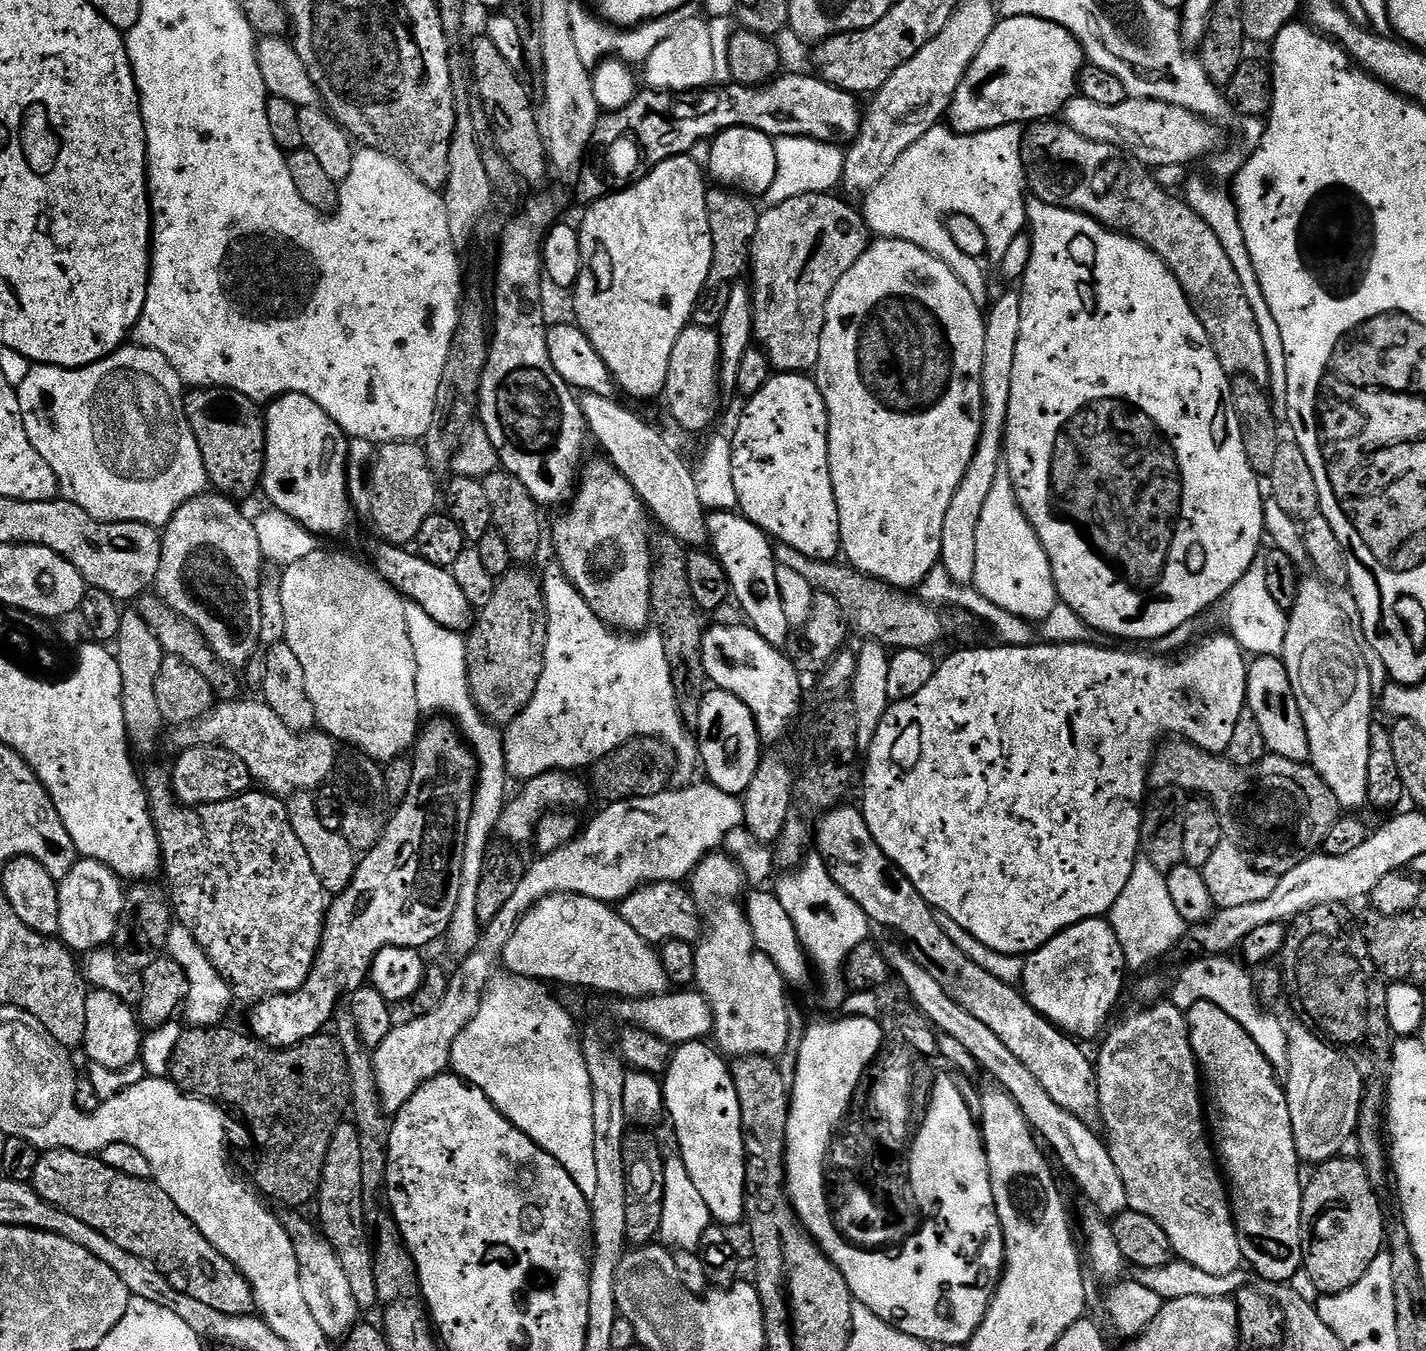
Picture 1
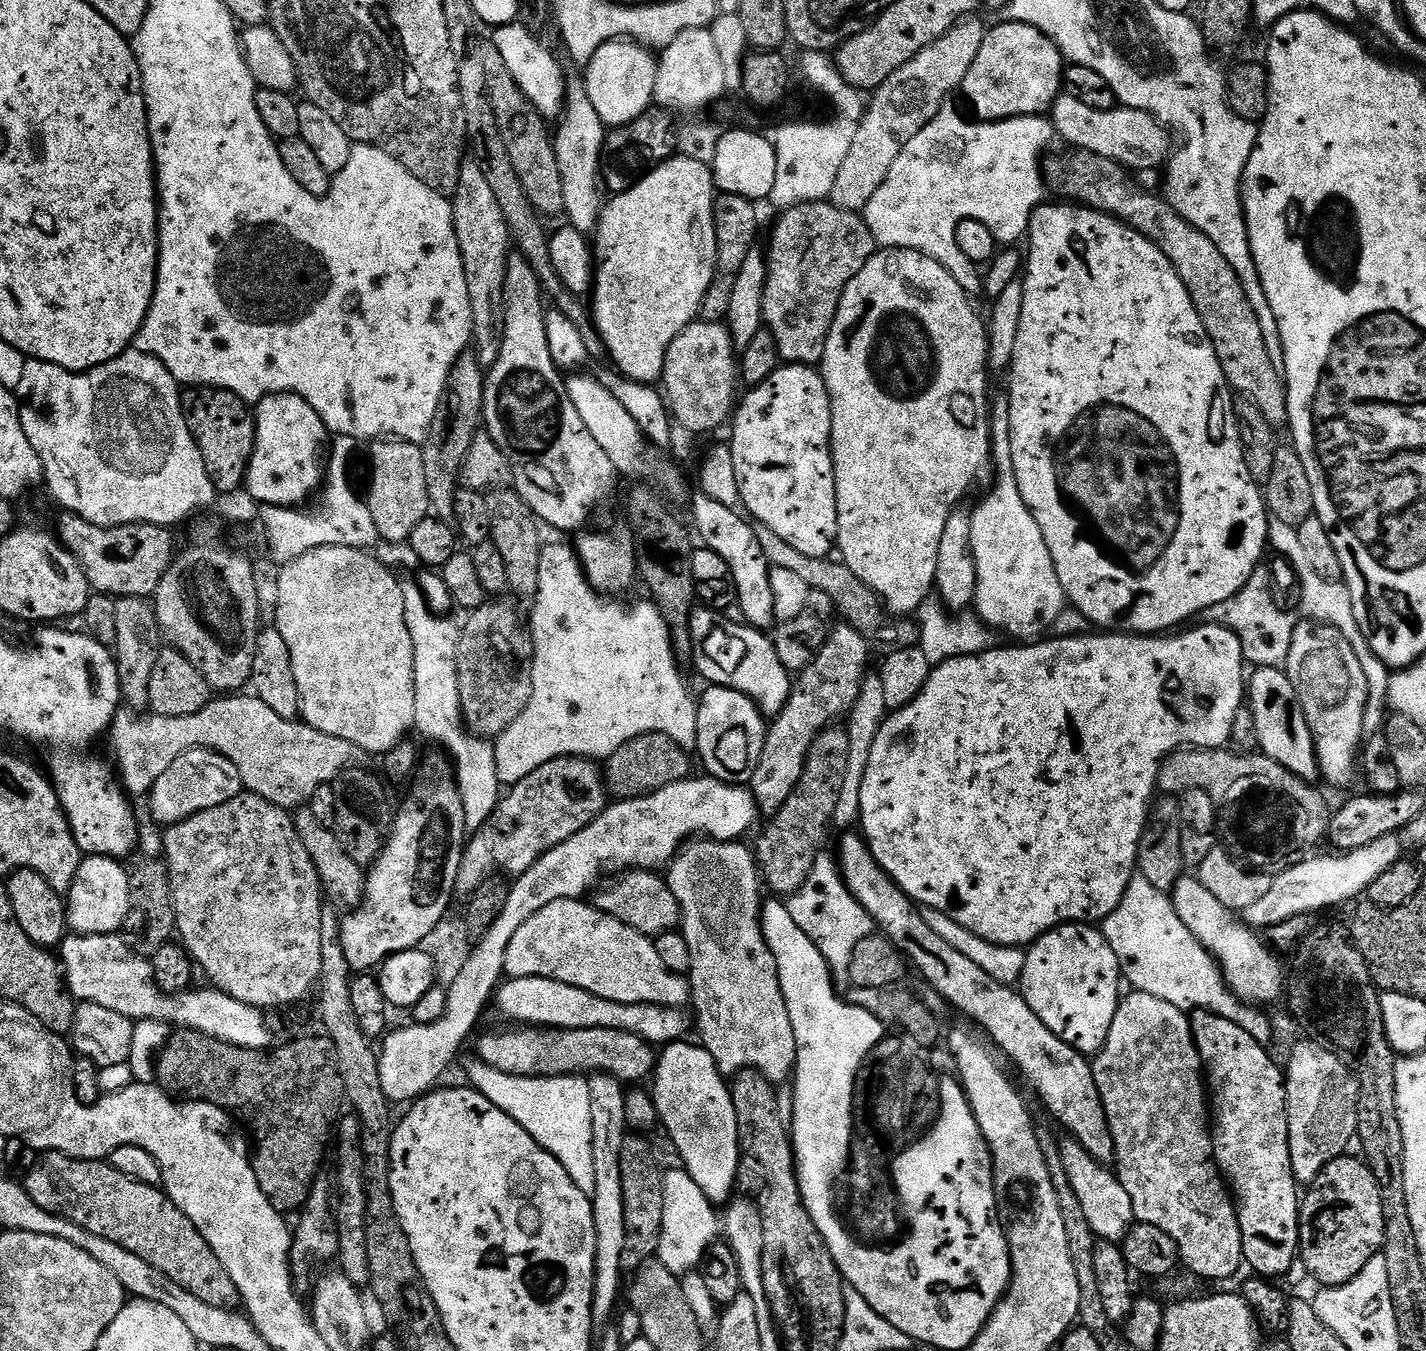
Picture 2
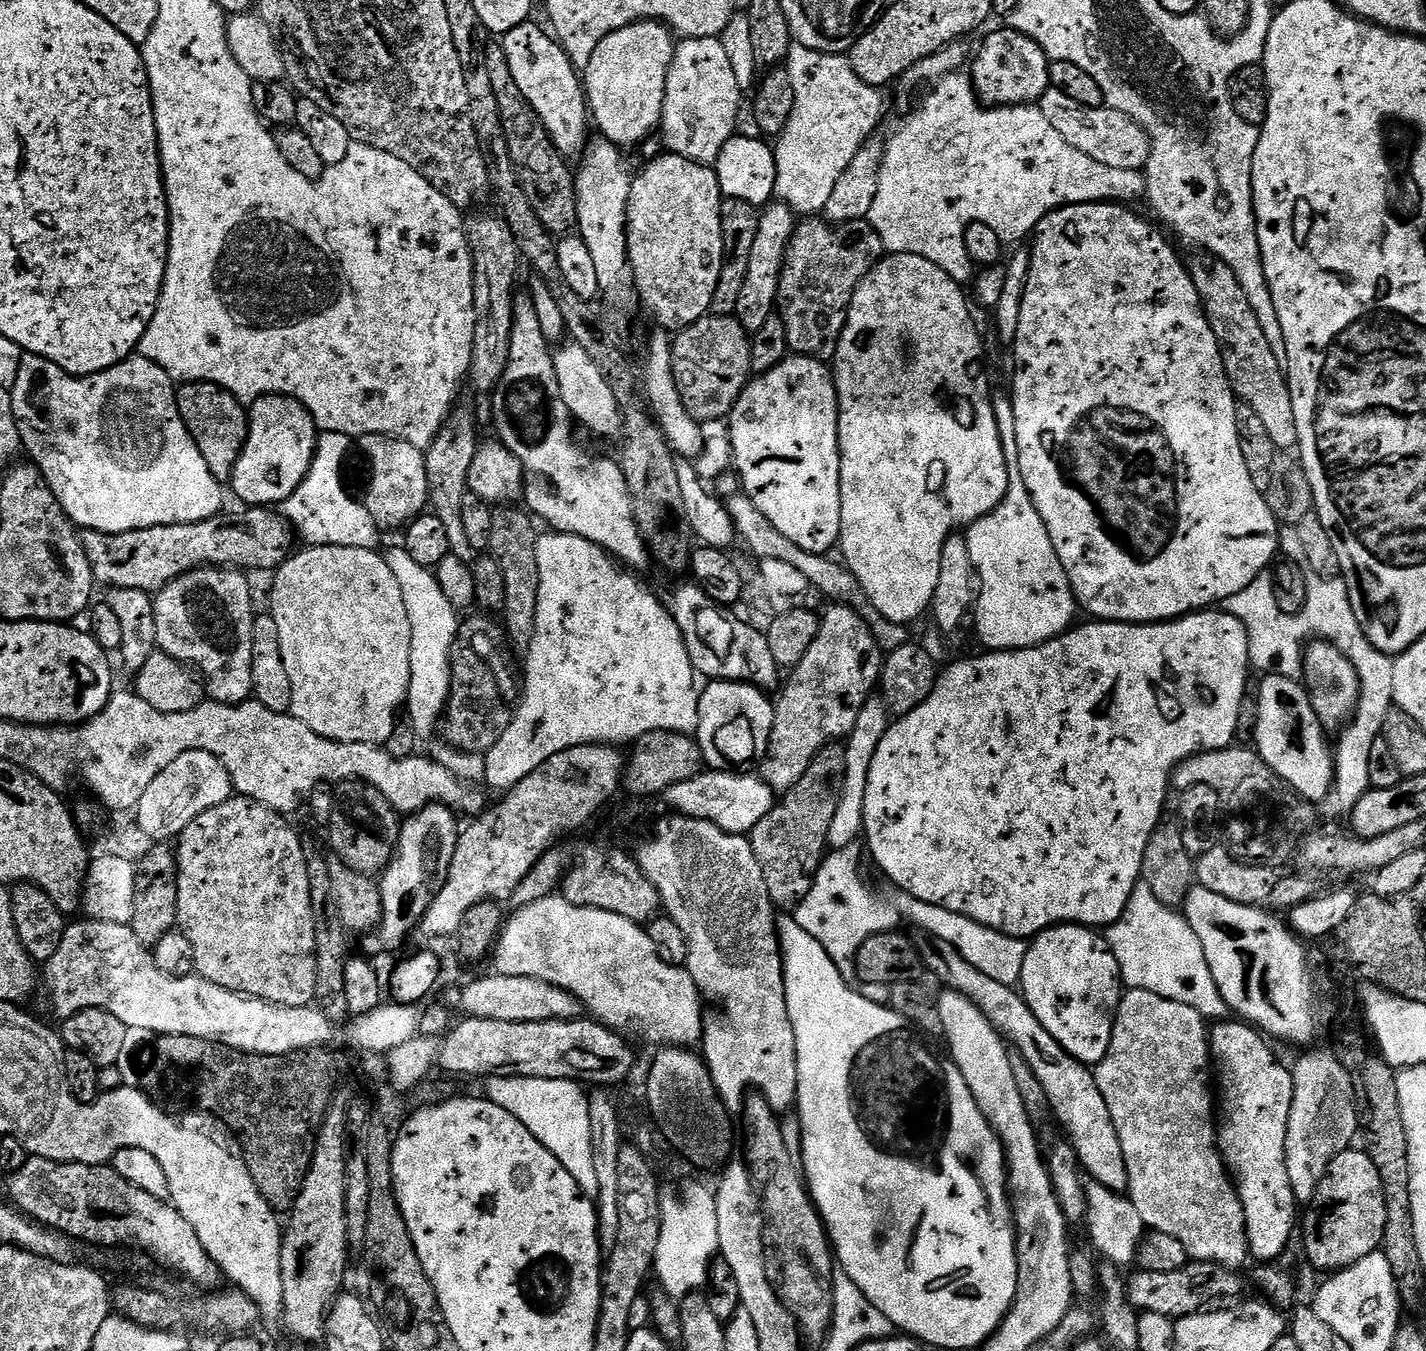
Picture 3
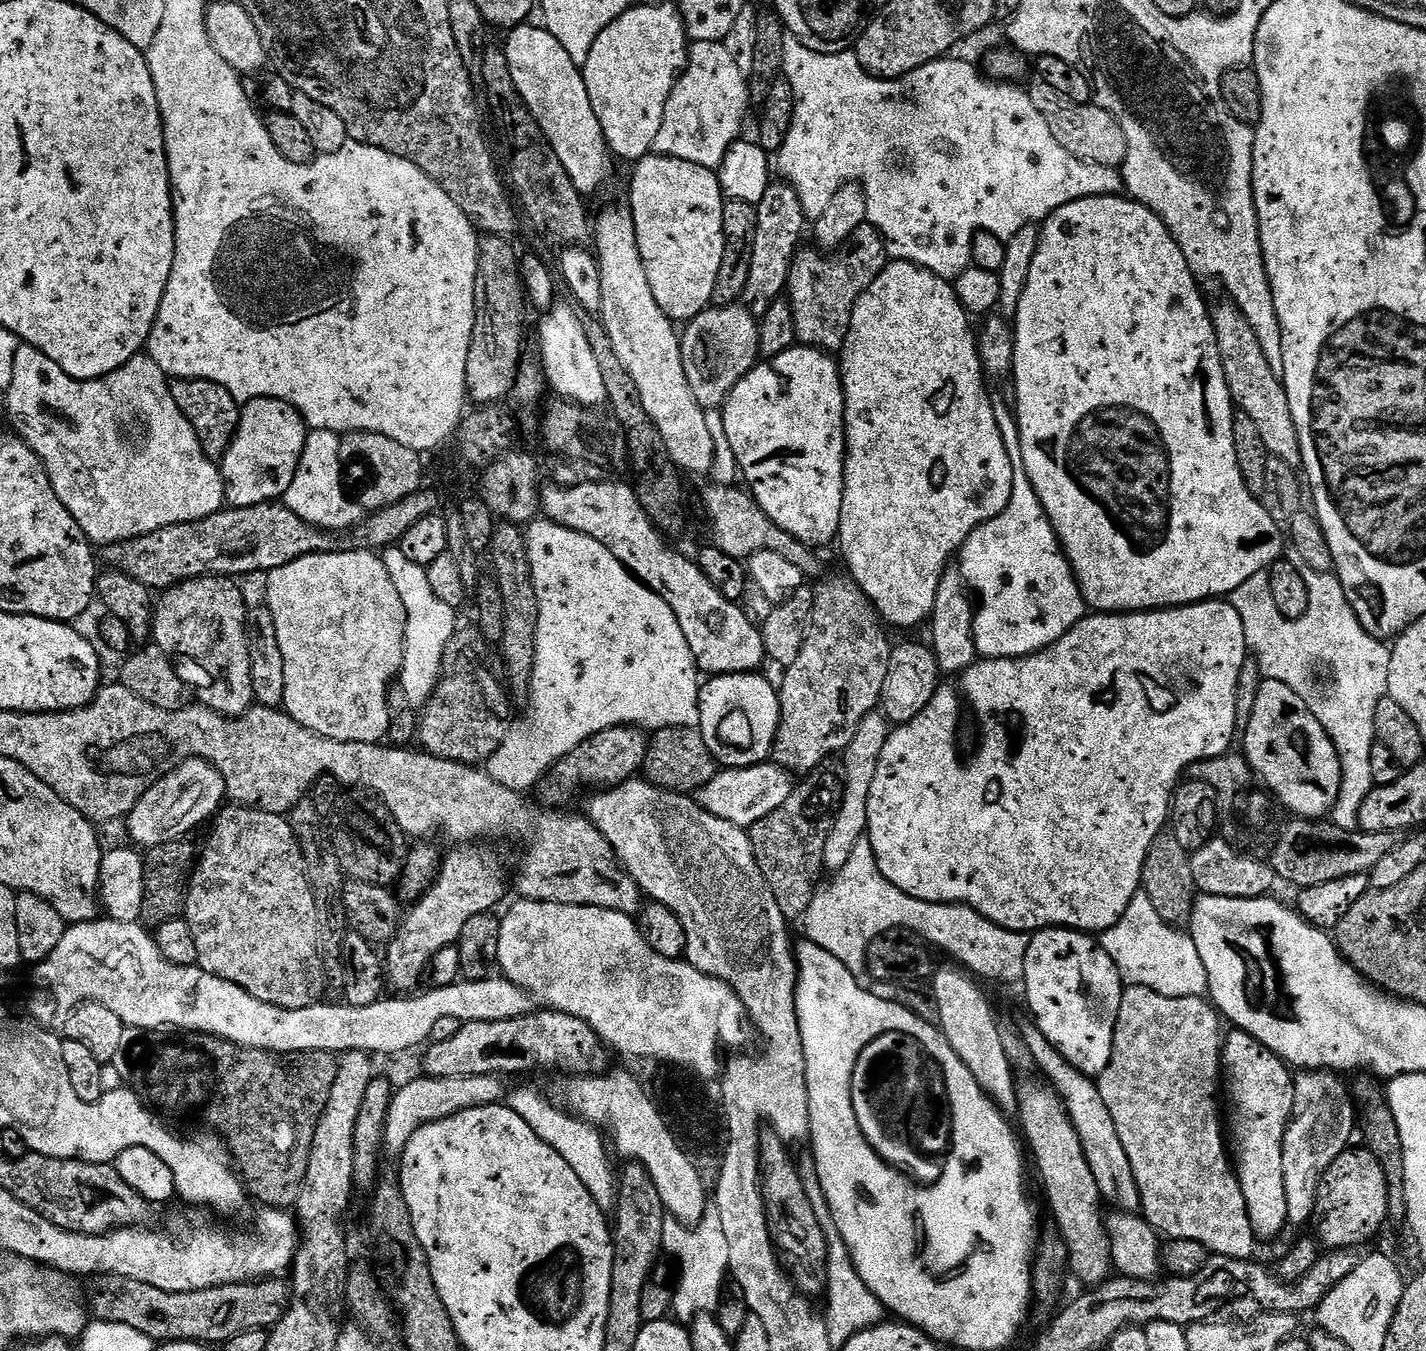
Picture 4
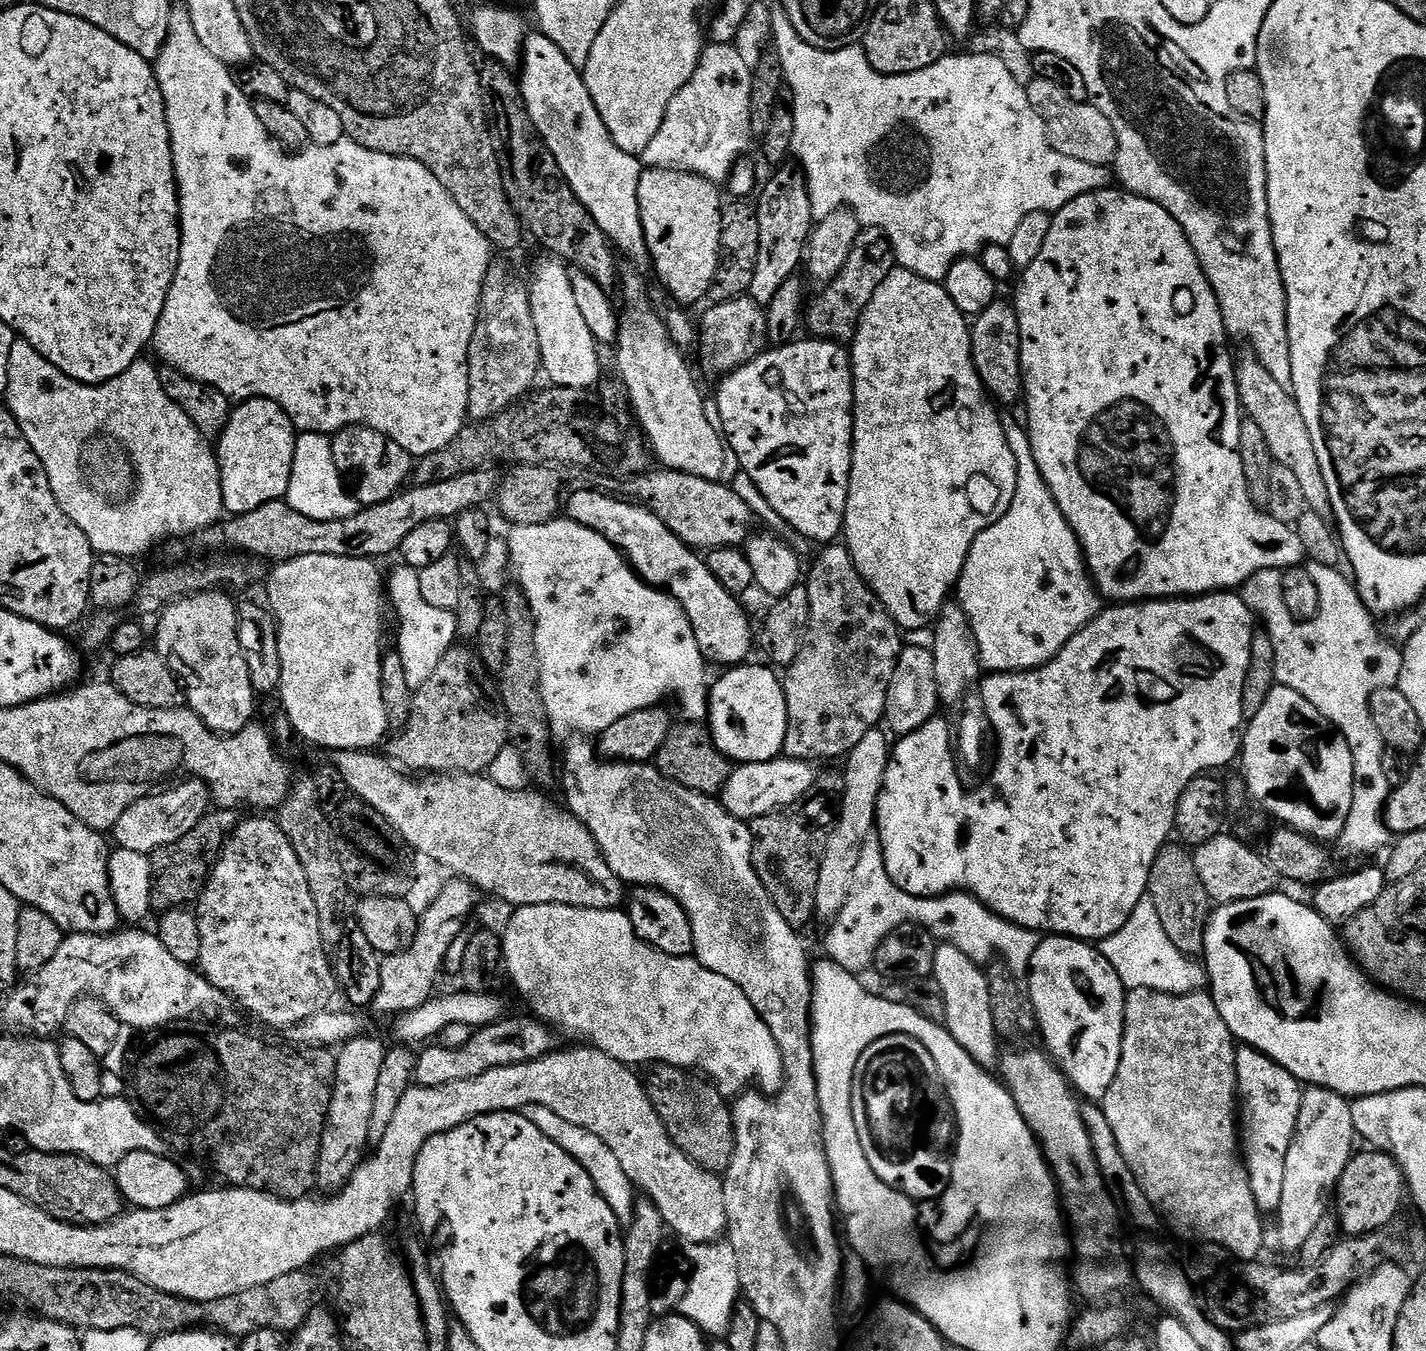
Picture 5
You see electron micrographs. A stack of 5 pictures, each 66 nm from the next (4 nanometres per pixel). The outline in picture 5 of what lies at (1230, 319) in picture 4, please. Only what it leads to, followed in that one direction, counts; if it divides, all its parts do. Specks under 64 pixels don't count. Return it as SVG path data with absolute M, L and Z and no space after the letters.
M1244 350L1241 356L1239 353L1234 363L1243 415L1261 428L1262 435L1266 437L1266 446L1270 446L1273 461L1286 466L1286 470L1298 478L1302 486L1302 498L1306 498L1308 503L1307 511L1331 521L1332 507L1330 496L1326 494L1326 480L1322 478L1322 466L1318 466L1318 454L1314 454L1314 441L1310 438L1310 430L1306 430L1306 418L1302 418L1302 410L1298 410L1296 397L1271 377L1251 351Z

